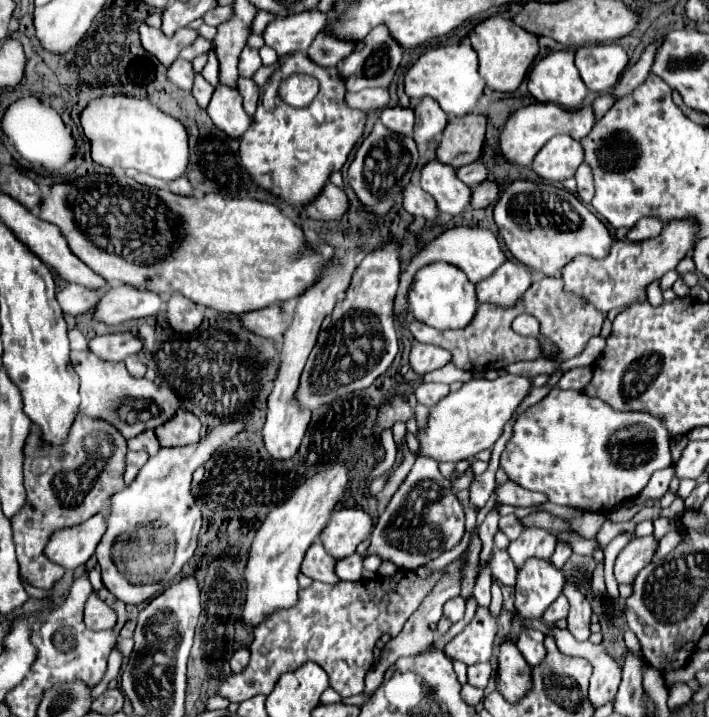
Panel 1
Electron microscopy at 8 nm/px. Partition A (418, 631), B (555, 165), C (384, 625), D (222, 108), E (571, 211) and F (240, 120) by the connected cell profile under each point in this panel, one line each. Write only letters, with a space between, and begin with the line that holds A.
A
B
C
D F
E

